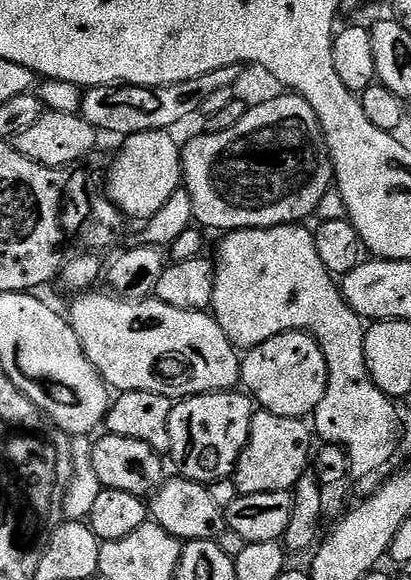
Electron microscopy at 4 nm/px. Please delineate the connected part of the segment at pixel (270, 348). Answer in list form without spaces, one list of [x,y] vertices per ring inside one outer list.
[[[288,330],[250,347],[242,355],[241,386],[262,409],[277,416],[306,419],[314,415],[325,396],[327,361],[310,334]]]

